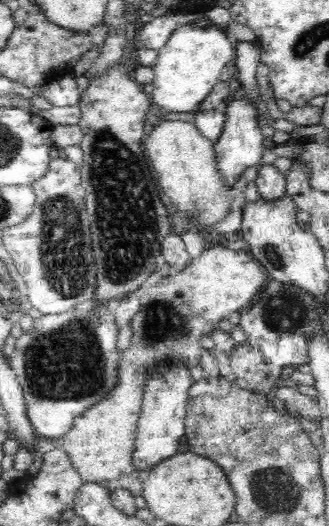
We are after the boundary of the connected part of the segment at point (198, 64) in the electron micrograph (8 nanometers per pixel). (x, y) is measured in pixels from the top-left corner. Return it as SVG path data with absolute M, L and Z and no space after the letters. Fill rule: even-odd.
M211 25L204 28L191 28L183 26L168 39L166 46L159 51L156 65L153 67L153 91L151 104L157 110L165 113L198 113L206 101L206 97L212 93L213 87L220 80L220 74L228 61L234 58L235 52L232 43L227 38L225 30Z

